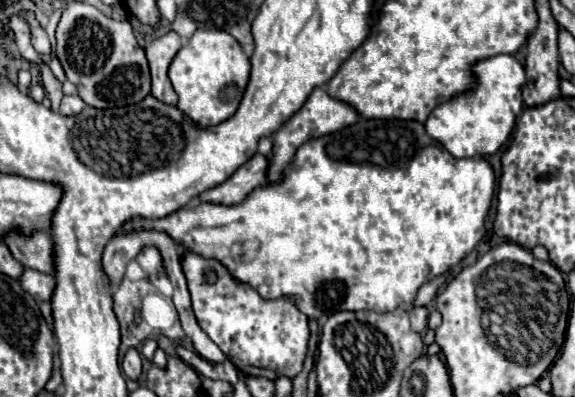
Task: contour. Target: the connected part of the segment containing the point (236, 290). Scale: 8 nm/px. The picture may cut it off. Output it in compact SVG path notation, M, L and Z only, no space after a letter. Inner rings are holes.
M186 253L182 259L182 269L200 329L224 351L238 371L272 381L282 375L294 379L300 373L310 331L308 319L304 319L304 315L292 307L292 299L260 299L252 287L236 281L216 259L204 259L200 255ZM208 271L216 273L214 283L206 281Z

